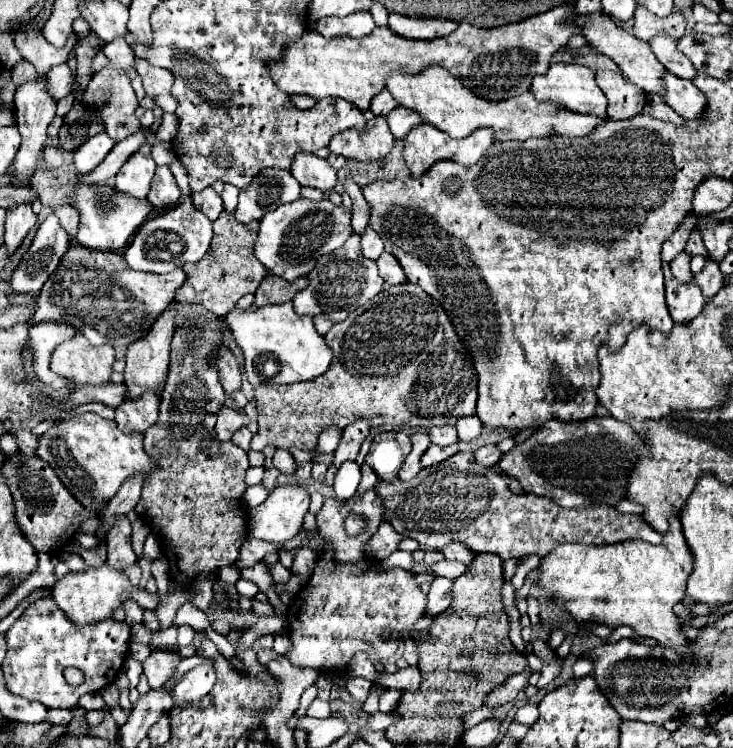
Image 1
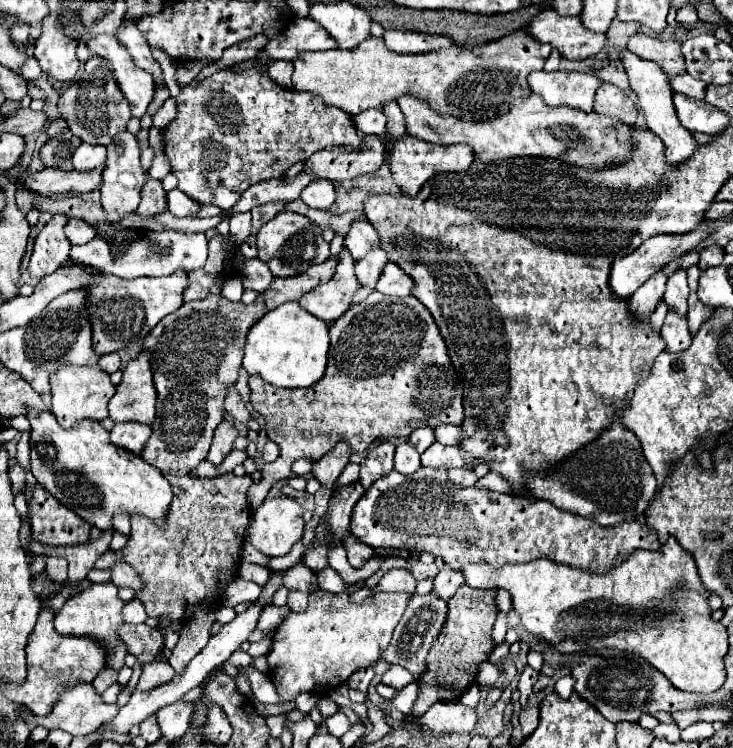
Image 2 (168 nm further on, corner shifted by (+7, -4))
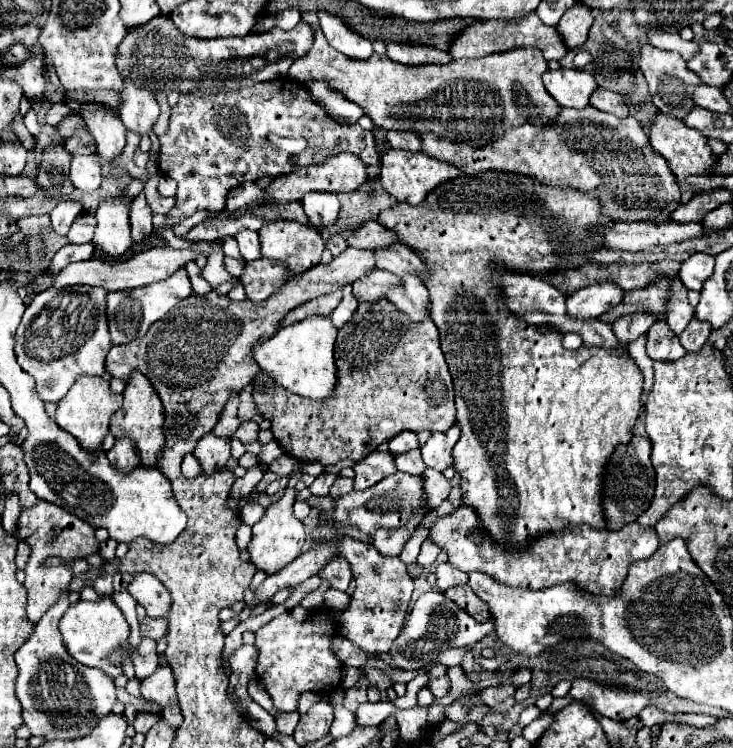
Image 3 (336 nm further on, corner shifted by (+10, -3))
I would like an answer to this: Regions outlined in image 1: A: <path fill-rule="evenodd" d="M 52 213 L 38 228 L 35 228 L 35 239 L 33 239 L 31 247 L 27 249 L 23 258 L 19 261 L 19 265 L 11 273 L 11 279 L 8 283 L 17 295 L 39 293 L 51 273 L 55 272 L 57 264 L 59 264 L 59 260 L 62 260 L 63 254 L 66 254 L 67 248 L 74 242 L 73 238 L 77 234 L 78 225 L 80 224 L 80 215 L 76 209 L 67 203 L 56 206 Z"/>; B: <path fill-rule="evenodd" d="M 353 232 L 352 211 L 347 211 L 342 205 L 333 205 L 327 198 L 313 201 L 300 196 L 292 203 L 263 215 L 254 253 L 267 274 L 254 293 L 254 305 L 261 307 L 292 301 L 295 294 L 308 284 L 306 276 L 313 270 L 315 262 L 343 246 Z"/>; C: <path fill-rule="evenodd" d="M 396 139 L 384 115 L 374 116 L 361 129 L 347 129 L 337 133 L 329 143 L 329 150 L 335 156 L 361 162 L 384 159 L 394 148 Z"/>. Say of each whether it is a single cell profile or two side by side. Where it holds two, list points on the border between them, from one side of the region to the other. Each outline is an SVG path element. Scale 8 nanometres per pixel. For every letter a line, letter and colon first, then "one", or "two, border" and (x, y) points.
A: two, border (53, 214), (58, 219), (60, 226), (72, 239)
B: two, border (267, 273), (275, 274), (285, 280), (292, 280), (301, 275), (305, 276)
C: one

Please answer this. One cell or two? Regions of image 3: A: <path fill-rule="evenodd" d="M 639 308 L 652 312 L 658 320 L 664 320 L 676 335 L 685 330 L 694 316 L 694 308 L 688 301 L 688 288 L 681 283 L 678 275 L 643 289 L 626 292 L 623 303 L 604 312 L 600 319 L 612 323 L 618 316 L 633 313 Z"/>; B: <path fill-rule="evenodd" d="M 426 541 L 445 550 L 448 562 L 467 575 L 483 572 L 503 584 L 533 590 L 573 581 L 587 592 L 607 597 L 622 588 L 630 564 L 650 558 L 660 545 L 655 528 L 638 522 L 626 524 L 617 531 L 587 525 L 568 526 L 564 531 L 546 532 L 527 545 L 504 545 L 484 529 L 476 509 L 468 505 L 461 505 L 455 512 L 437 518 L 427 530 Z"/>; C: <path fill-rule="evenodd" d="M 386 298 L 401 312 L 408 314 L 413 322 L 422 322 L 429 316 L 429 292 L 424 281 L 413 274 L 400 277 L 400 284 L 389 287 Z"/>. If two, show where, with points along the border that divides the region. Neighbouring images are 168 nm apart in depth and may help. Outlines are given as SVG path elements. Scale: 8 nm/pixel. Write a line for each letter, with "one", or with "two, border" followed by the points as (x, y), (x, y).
A: two, border (671, 279), (667, 292), (668, 297), (664, 304), (664, 319)
B: one
C: one

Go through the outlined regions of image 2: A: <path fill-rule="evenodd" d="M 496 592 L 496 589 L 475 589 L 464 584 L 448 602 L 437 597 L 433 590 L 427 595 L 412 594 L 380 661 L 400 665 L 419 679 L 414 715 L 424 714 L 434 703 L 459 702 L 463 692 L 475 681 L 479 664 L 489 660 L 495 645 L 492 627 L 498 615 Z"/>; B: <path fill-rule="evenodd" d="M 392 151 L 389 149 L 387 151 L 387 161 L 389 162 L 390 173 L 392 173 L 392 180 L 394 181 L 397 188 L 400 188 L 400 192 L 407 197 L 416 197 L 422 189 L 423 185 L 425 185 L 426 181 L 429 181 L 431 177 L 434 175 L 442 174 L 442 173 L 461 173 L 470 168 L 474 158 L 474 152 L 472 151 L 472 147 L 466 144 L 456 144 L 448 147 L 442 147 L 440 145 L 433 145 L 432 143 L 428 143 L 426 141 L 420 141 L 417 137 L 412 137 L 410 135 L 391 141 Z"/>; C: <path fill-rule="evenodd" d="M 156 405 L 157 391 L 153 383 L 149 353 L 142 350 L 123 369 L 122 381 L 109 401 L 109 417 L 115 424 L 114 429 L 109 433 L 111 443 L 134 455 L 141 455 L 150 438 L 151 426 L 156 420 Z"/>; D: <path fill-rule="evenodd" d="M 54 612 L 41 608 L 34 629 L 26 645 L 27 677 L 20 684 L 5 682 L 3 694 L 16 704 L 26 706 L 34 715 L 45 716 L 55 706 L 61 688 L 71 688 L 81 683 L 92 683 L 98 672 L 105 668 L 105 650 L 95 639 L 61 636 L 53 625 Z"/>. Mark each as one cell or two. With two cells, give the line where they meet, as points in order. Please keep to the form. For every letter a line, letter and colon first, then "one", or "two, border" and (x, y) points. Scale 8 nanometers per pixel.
A: two, border (447, 602), (447, 618), (427, 652), (426, 665), (419, 680)
B: one
C: two, border (114, 423), (134, 421), (150, 426)
D: one

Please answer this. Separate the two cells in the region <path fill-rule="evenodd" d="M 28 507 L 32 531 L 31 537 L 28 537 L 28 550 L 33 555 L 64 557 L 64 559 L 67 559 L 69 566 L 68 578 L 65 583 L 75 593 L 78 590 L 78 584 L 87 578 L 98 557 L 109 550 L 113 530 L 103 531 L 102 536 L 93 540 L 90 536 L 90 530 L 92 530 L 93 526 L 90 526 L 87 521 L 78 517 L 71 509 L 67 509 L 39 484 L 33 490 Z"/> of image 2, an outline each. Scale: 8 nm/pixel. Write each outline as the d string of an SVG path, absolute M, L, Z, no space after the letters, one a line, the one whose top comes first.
M38 484L28 504L31 537L46 546L73 546L91 541L90 526Z
M113 530L103 531L102 536L91 539L89 543L73 546L46 546L33 537L28 537L28 550L33 555L46 555L47 557L60 557L67 559L69 563L68 574L65 583L75 593L81 581L87 578L93 569L98 557L109 550Z

